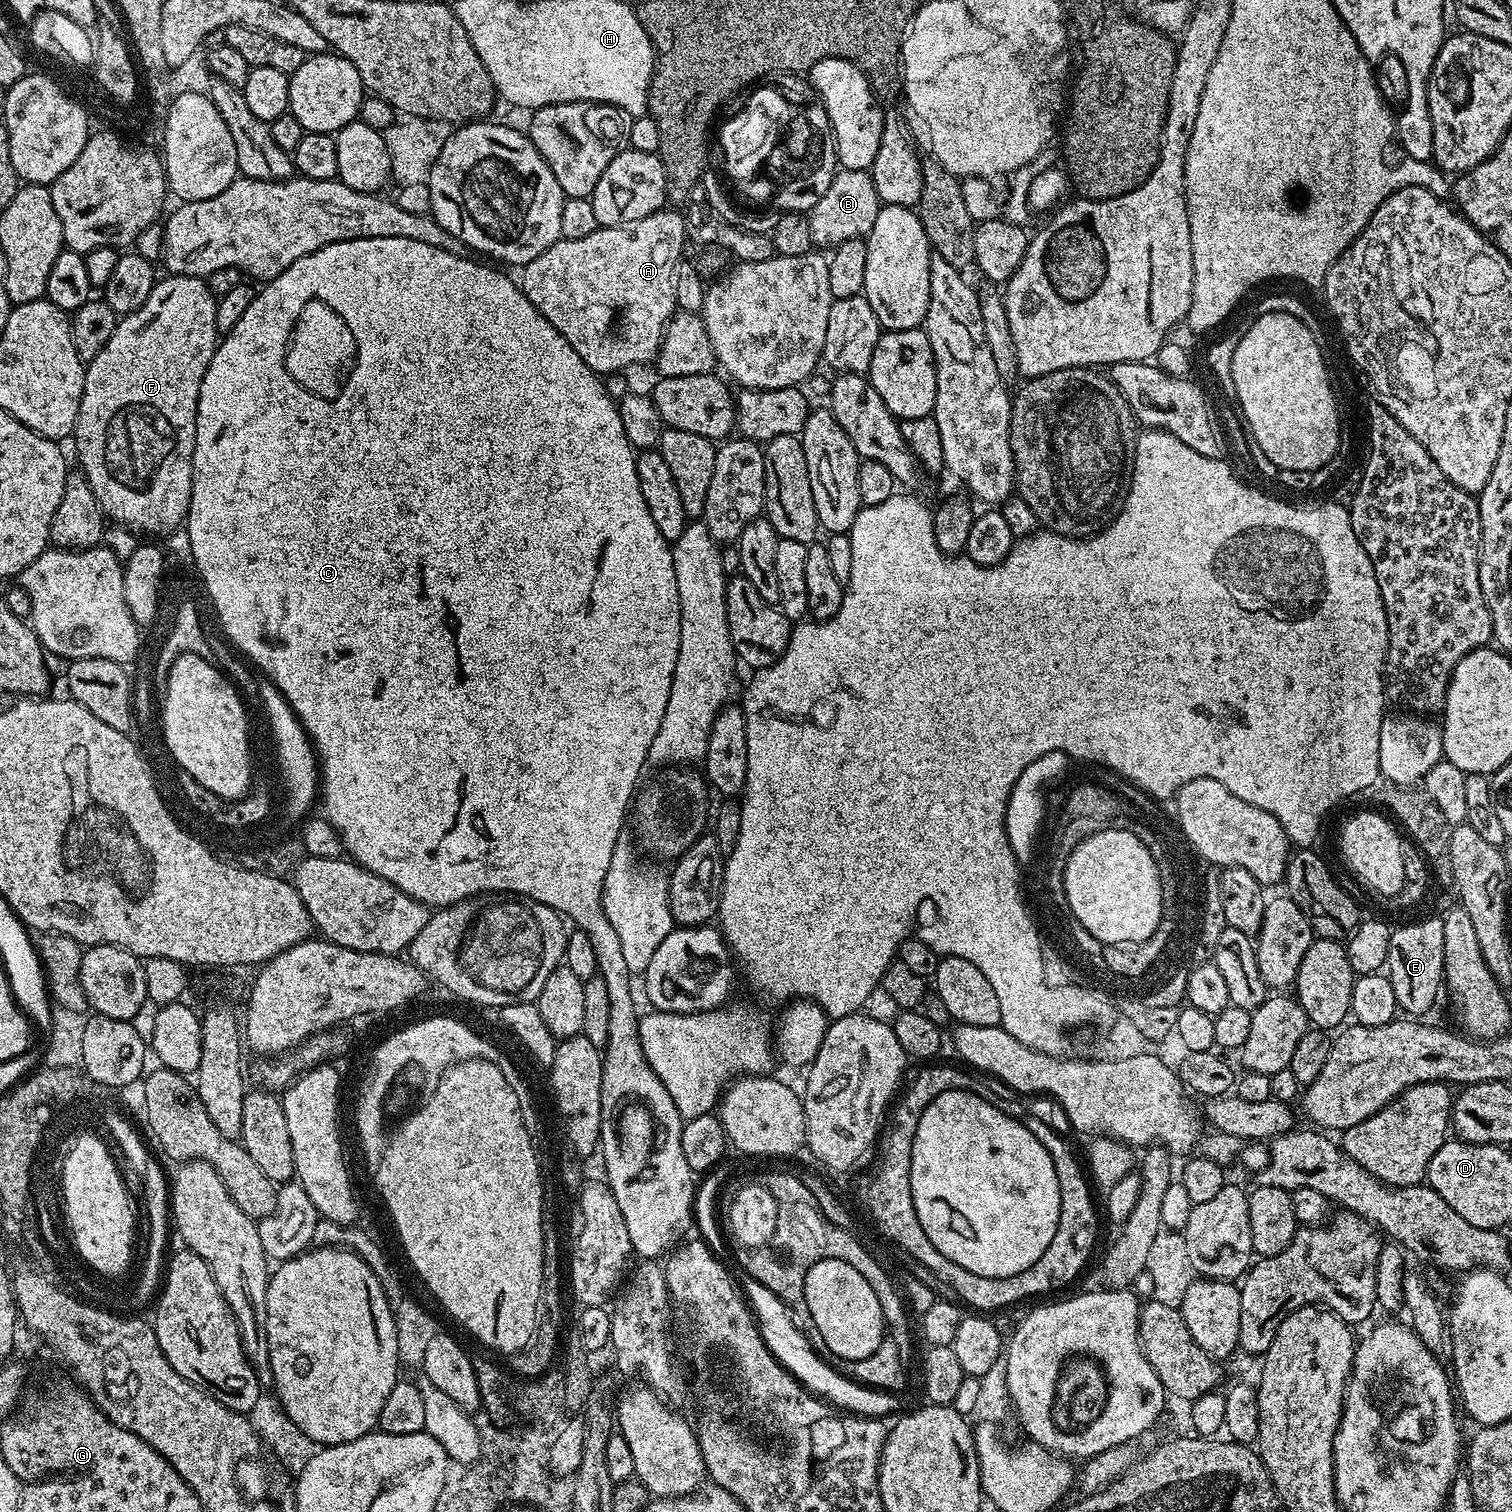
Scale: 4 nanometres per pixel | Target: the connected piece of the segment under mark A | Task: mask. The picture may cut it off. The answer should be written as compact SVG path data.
M668 211L655 212L646 218L636 220L632 224L626 224L619 228L599 227L594 230L594 234L586 234L586 238L574 238L573 240L561 238L555 240L549 248L542 250L542 254L538 254L538 258L534 258L528 264L523 265L521 272L524 273L518 276L519 286L526 294L526 298L530 298L532 305L548 319L550 326L554 326L554 330L558 330L558 334L562 334L562 338L566 338L566 342L570 342L570 346L574 346L578 358L582 358L582 362L586 362L586 366L590 366L590 370L594 370L597 374L624 372L628 370L631 364L651 365L656 359L660 345L664 342L664 327L671 322L672 317L678 311L676 299L674 298L674 274L676 273L677 264L685 255L686 220L681 213L679 216L676 212Z

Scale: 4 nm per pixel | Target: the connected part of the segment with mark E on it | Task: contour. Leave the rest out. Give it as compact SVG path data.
M1443 919L1416 920L1413 924L1393 927L1390 934L1390 950L1386 975L1390 986L1394 986L1397 1009L1412 1018L1424 1018L1436 1004L1444 983L1444 947L1442 938Z

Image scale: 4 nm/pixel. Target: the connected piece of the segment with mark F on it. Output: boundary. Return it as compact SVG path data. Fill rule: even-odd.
M171 274L157 279L154 290L150 290L150 298L146 298L143 306L138 306L134 314L123 317L117 323L114 334L110 334L110 342L98 350L96 357L87 361L84 369L84 389L82 390L82 402L78 406L78 418L76 419L76 456L80 459L79 471L83 472L86 482L90 482L90 490L94 490L94 498L98 498L100 509L109 521L117 525L123 525L135 534L145 532L145 537L160 538L163 534L171 534L177 531L187 521L188 507L192 497L192 459L194 458L194 446L196 445L196 411L198 410L198 394L202 386L202 378L210 366L210 358L216 352L218 333L216 331L216 302L208 289L207 279L198 276L174 276Z

